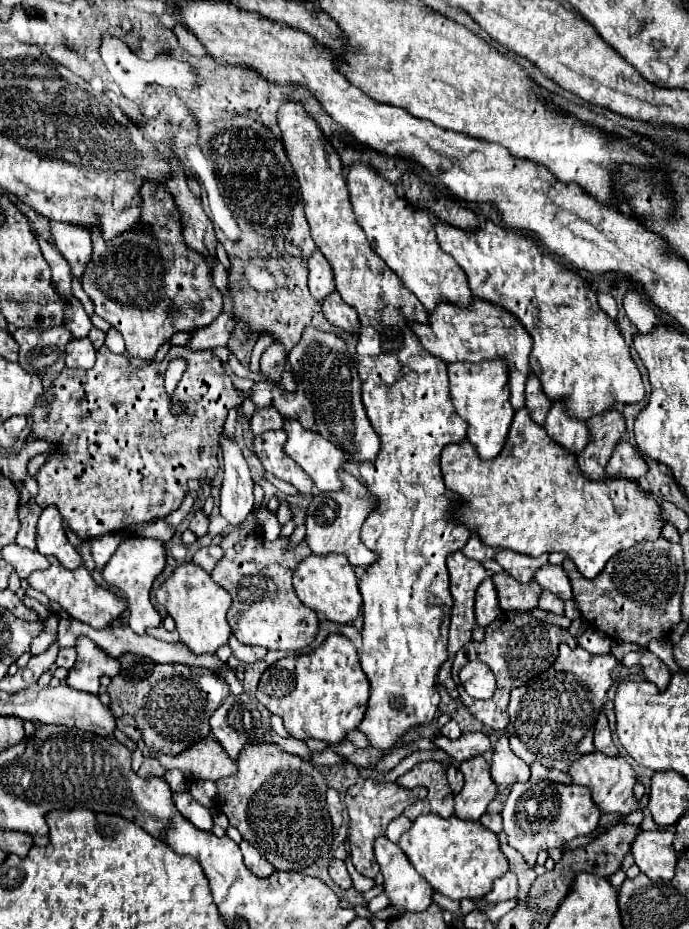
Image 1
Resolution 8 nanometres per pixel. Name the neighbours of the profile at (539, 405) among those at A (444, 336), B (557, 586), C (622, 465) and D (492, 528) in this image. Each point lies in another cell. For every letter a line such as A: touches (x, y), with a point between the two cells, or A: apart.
A: touches (524, 389)
B: apart
C: apart
D: touches (532, 418)

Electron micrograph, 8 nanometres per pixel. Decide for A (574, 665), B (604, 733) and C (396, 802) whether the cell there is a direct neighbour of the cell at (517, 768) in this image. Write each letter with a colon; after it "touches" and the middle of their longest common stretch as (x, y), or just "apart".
A: touches (514, 752)
B: apart
C: apart

